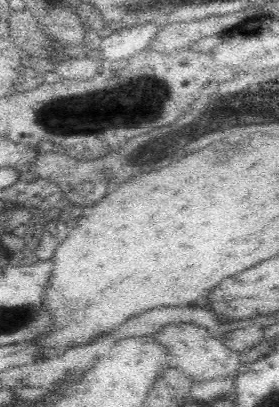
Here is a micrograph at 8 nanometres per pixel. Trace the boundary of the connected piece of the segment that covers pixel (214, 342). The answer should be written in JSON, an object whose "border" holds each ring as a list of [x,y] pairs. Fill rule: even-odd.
{"border":[[[179,323],[179,325],[165,327],[163,331],[155,333],[153,337],[166,348],[172,365],[189,375],[193,383],[236,373],[238,365],[245,360],[244,354],[228,349],[222,343],[219,335],[209,335],[207,331],[208,329],[203,329],[193,323],[185,323],[185,325]]]}

